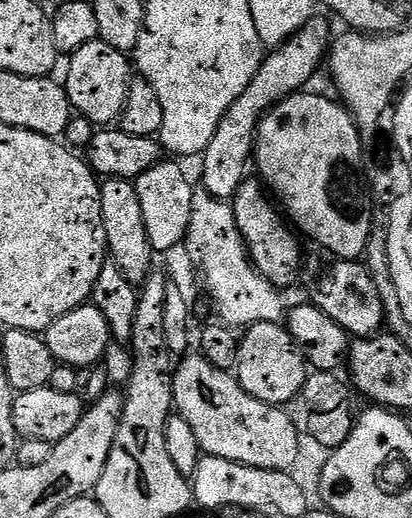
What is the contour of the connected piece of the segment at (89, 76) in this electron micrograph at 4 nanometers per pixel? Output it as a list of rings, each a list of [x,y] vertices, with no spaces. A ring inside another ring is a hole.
[[[99,40],[84,44],[84,48],[69,55],[68,62],[70,67],[66,70],[64,85],[71,107],[95,127],[106,128],[117,123],[121,119],[124,100],[128,96],[128,84],[132,77],[131,59],[112,48],[112,44],[104,44]]]

